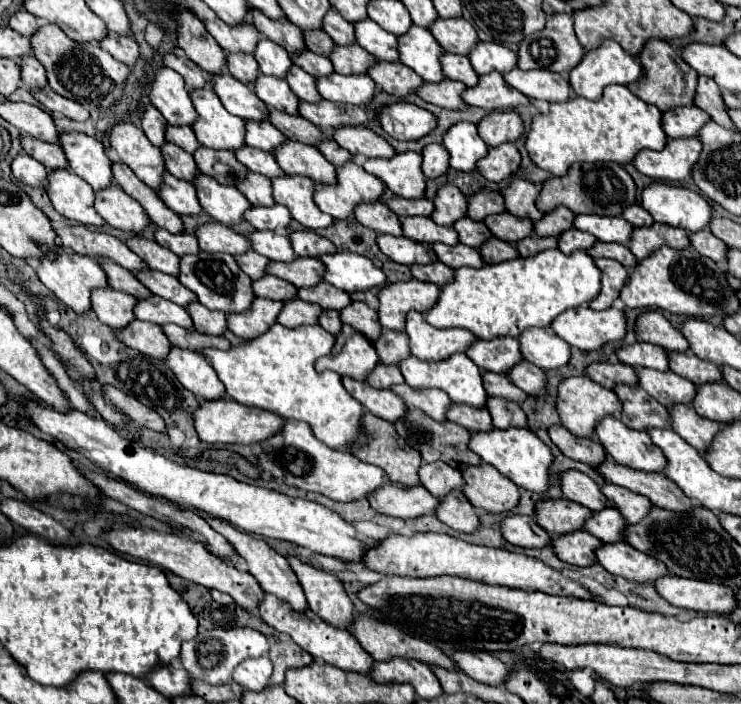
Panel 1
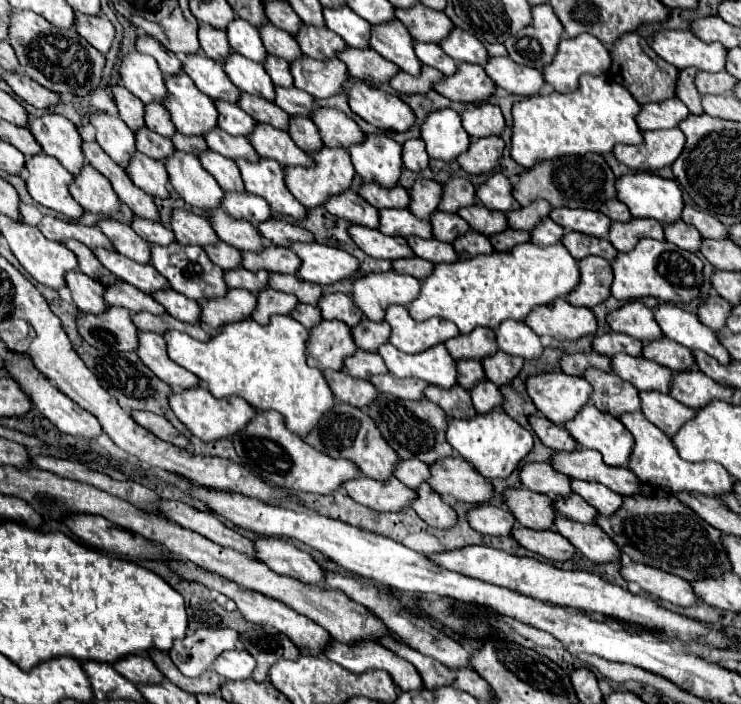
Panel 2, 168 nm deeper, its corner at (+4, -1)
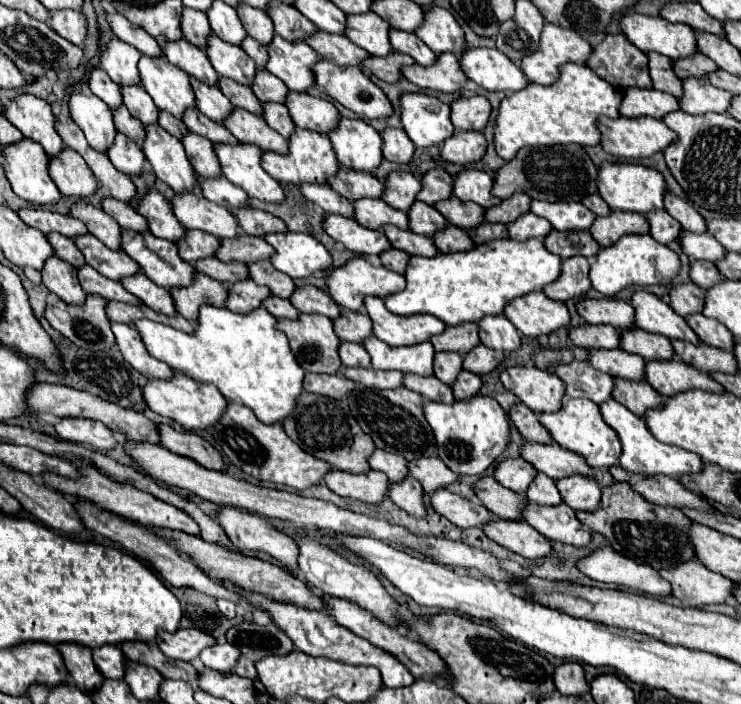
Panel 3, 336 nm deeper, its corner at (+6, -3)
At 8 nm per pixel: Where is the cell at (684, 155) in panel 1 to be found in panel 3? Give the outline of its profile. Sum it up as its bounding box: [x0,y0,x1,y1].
[598,118,676,160]

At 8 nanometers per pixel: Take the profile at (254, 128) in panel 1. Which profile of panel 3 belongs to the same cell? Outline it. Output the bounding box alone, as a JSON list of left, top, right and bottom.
[190,78,234,124]

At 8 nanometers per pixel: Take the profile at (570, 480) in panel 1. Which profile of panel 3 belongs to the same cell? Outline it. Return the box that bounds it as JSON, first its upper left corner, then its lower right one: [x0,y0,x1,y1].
[494,458,538,492]

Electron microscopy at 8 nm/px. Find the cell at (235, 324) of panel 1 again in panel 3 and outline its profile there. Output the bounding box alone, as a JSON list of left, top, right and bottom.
[170,272,228,326]

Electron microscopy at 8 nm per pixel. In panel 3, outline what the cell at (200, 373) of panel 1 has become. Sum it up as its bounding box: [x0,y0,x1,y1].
[112,322,174,378]

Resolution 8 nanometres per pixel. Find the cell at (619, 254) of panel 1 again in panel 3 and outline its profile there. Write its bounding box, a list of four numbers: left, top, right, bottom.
[544,230,602,260]

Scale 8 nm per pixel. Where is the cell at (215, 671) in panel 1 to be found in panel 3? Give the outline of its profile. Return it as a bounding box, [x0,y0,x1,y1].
[156,628,216,662]

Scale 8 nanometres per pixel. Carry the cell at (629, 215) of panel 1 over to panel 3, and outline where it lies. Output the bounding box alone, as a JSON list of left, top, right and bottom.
[582,194,612,216]

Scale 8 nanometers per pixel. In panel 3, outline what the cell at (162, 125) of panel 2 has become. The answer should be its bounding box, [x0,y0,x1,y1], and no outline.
[122,86,160,126]

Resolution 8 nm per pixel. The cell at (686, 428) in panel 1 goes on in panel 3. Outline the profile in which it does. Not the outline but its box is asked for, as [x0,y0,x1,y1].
[612,378,664,418]

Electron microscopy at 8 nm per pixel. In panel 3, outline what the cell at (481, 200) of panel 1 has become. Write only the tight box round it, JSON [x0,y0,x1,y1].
[418,168,454,206]

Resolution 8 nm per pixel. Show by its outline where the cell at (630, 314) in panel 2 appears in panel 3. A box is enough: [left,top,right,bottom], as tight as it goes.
[576,298,634,330]

